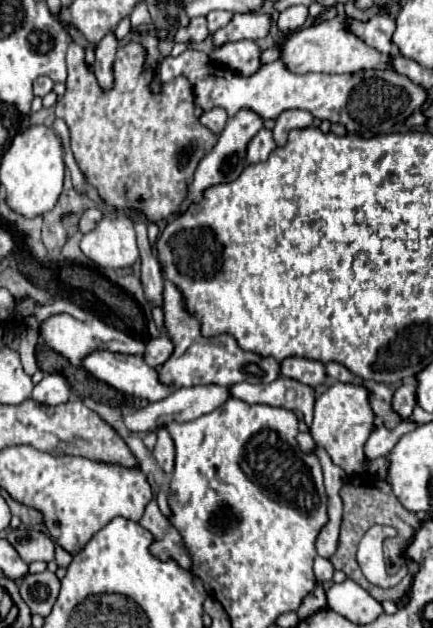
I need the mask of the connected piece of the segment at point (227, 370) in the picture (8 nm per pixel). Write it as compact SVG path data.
M162 270L162 280L164 280L164 290L162 290L162 298L164 298L164 304L162 304L162 310L164 310L164 330L162 330L162 332L164 332L164 334L172 340L172 344L174 344L172 356L170 356L168 362L164 362L162 368L160 368L160 378L162 378L162 382L172 384L174 388L198 386L198 384L200 384L200 386L204 386L204 384L232 386L232 384L238 384L238 382L268 384L268 382L274 382L274 380L280 376L280 364L278 364L274 358L268 358L268 356L260 356L260 354L242 350L242 348L238 346L236 338L232 338L230 334L220 334L220 336L204 338L202 332L200 332L200 322L198 322L198 318L186 310L186 302L184 302L182 292L178 290L176 284L172 284L170 280L164 278L164 270Z

